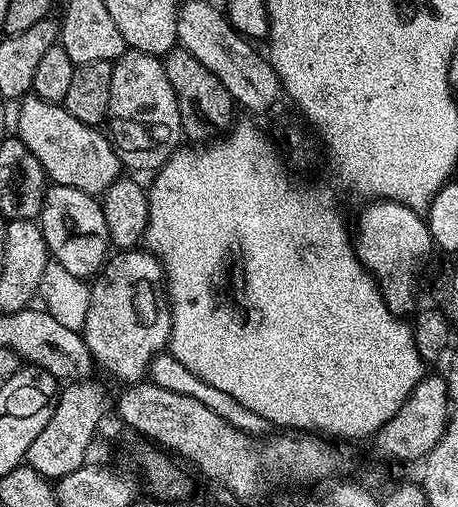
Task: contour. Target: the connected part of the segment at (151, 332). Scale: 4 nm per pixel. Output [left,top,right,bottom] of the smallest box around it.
[81,249,172,385]

